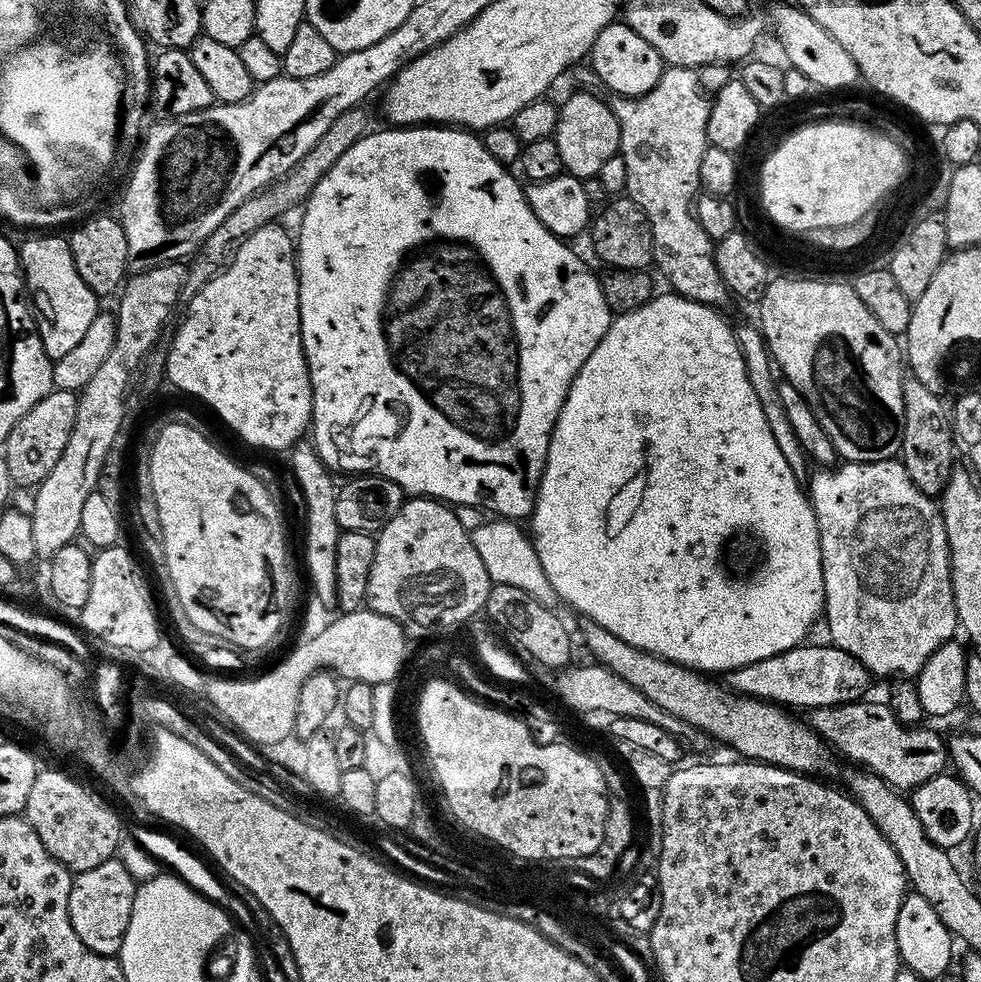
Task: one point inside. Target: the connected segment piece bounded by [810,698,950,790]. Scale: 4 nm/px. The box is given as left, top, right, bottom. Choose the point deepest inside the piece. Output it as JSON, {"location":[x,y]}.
{"location":[869,734]}

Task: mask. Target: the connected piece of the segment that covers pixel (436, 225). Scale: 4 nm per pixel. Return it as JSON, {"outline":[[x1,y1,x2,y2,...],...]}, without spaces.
{"outline":[[384,126,381,132,377,130,369,131,367,136,363,136,314,186,314,190,302,205,304,217,300,220,300,240,295,241,296,249,296,272,300,276,300,289,298,290,298,302,300,303,300,333,302,334,302,346,304,347,304,357,308,363,308,373,312,383,312,422,310,425,310,440,316,452,320,455,320,460,330,470,344,474,367,474,369,476,381,476,387,480,392,480,398,487,404,489,405,493,411,494,416,498,428,497,433,500,447,502,449,505,465,504,468,508,488,508,492,507,497,512,496,516,512,520,520,520,531,517,532,508,536,504,536,488,540,485,540,473,544,470,544,459,550,446,550,438,554,426,558,422,558,414,566,402,566,394,574,382,574,378,582,370,586,358,594,354,594,346,602,342,606,330,612,325,614,313,608,308,606,298,600,289,600,281,597,273,592,273,586,265,580,261,580,256,576,252,571,252,567,248,565,241,559,236,555,236,538,218,534,218,534,210,524,197,524,189,521,181,511,176,509,169,500,164,486,150,483,139,475,131,455,126]]}

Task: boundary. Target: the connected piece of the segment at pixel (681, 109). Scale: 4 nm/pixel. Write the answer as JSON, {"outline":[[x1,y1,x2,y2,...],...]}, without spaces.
{"outline":[[668,66,665,67,664,73,658,78,658,82,646,94,641,96,618,96,613,95,610,100,612,112,617,116,618,129,621,131,620,147,618,155,626,162,626,196,627,199,633,200,639,208,646,214,646,218,650,222,650,230,652,231,652,259,654,268,657,268,666,279,672,283,671,291,677,296,685,296,687,300,697,300,700,304,709,306,721,306,727,300,730,300,728,287,722,282,722,274,718,274,718,266,716,265,716,253,714,251,714,242,706,234,706,230,702,230,702,226,698,226,696,214,694,211,694,201,701,191,700,171,702,170,702,154,706,154,709,148,708,143,708,123,710,122,710,110,712,102,710,92,704,89,704,80,700,77,701,73,694,68,686,66]]}

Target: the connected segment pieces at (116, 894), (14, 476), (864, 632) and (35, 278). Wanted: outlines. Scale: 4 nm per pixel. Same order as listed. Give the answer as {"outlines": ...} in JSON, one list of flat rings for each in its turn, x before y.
{"outlines":[[[118,858,102,862,102,866,94,866,94,870,73,875,70,886,70,926,74,926,74,934,82,938,86,947,100,956,116,956,119,953,126,926,130,926,137,887,138,881]],[[56,388,48,392,10,430,10,434,2,442,2,458,6,462,8,476,18,489,35,489,50,474,62,457,62,452,74,430,75,415,78,414,79,398,77,393]],[[896,458,869,464,844,462,816,471,807,481,806,495,812,502,820,539,827,639,858,658,873,677,915,677,930,654,958,632,948,539,937,501,909,478]],[[36,234,33,240,19,245,20,269,24,272,30,303,38,321,38,331,42,338,42,346,52,361,58,361,65,354,70,354,78,342,86,335,90,322,101,311,101,301,94,290,82,282,82,274,78,274,78,266,74,266,74,254,70,250,67,239,62,235]]]}

